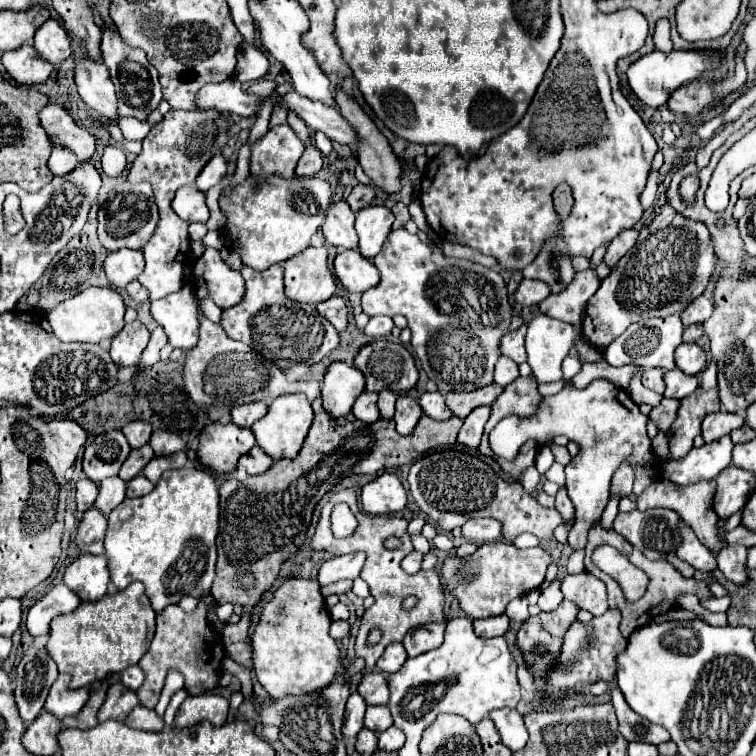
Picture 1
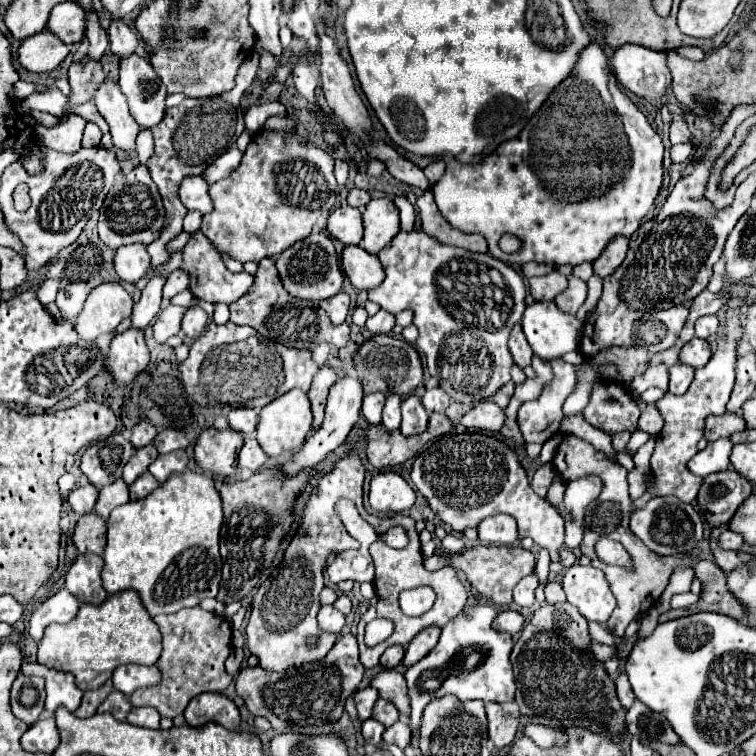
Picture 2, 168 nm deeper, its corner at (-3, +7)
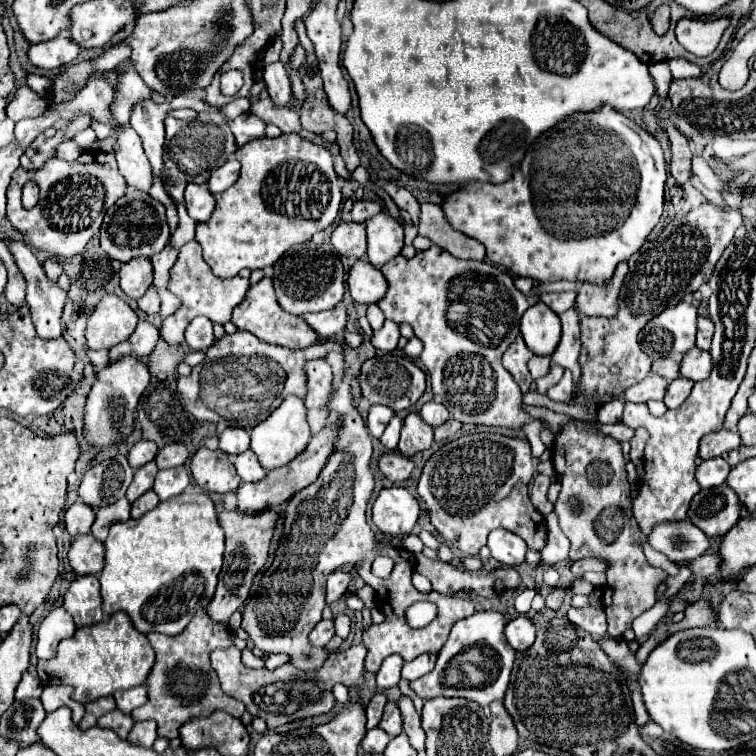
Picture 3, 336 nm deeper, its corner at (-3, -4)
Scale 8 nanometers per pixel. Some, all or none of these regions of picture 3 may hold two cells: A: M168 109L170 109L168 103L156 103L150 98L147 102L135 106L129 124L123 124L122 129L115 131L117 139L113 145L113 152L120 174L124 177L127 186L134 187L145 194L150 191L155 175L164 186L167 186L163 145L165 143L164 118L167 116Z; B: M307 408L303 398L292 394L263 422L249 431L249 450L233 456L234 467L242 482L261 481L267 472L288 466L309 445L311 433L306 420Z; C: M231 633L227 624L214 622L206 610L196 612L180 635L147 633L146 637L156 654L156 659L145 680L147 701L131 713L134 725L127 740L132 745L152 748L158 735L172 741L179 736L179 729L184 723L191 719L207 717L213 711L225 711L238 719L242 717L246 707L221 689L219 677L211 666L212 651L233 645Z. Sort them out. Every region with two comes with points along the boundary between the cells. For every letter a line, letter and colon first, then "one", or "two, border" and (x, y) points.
A: two, border (129, 123), (139, 136), (145, 157), (154, 175)
B: two, border (249, 450), (253, 452), (257, 461), (267, 471)
C: two, border (134, 722), (136, 720), (152, 719), (156, 723), (157, 735)

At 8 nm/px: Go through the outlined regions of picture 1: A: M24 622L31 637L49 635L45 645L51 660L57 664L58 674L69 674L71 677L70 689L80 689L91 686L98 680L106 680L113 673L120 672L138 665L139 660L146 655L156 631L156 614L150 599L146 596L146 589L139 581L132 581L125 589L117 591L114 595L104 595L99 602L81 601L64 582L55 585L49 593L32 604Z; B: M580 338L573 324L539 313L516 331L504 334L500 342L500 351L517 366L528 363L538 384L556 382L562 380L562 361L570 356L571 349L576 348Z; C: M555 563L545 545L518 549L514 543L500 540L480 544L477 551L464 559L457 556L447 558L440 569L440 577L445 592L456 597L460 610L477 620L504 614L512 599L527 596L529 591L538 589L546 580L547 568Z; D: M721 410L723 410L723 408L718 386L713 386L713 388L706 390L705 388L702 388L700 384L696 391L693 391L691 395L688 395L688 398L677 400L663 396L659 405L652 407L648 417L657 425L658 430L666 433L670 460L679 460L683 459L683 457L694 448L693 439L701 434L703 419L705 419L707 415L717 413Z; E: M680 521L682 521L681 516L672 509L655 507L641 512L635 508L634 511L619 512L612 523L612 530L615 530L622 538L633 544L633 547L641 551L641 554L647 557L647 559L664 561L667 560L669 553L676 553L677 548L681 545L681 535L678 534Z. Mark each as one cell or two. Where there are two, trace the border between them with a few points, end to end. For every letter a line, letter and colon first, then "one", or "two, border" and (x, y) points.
A: two, border (82, 602), (70, 612), (57, 616), (49, 624), (48, 633)
B: two, border (526, 324), (523, 341), (526, 361)
C: one
D: two, border (680, 400), (675, 417), (666, 432)
E: one

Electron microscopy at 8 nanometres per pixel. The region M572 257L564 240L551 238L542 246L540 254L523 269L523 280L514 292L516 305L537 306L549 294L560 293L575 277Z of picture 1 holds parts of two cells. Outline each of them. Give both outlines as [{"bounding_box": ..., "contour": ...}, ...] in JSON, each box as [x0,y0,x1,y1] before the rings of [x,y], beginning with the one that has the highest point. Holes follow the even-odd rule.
[{"bounding_box":[522,238,575,294],"contour":[[[551,238],[544,243],[535,260],[522,270],[522,274],[525,279],[547,283],[552,294],[560,293],[575,277],[571,260],[564,240]]]},{"bounding_box":[514,278,552,308],"contour":[[[523,278],[514,292],[514,298],[517,306],[520,306],[521,303],[521,305],[525,305],[525,308],[528,308],[539,305],[549,294],[552,292],[547,283]]]}]

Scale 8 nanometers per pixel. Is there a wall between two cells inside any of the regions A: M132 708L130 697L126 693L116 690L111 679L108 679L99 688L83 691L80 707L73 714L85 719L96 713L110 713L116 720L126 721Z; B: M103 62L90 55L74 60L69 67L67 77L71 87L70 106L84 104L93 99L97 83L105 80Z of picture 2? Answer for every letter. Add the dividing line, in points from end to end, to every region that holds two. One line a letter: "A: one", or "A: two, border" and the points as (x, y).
A: two, border (114, 688), (99, 704), (96, 709), (97, 712)
B: one

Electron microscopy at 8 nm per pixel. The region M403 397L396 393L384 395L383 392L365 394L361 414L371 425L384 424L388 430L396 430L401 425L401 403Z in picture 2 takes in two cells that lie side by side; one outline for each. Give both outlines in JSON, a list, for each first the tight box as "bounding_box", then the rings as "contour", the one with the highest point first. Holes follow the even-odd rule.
[{"bounding_box":[361,392,385,425],"contour":[[[383,392],[365,394],[361,406],[361,414],[371,425],[381,424],[385,395]]]},{"bounding_box":[381,393,403,430],"contour":[[[396,393],[385,395],[385,405],[383,406],[381,424],[388,430],[396,430],[401,425],[401,403],[403,397]]]}]

